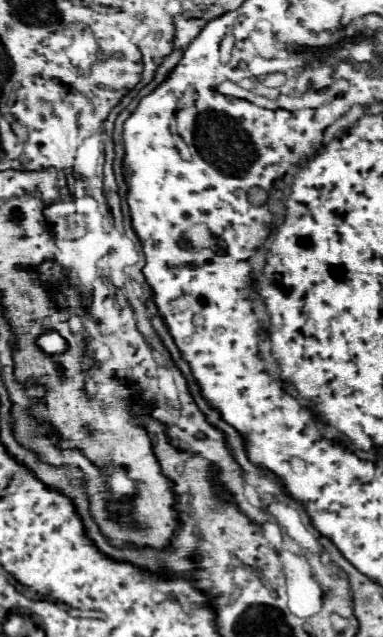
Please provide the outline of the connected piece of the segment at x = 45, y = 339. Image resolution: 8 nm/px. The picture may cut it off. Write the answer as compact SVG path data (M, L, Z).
M44 331L36 337L36 345L48 353L48 355L62 355L66 349L68 349L68 343L64 337L58 335L58 331Z

